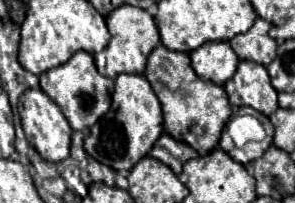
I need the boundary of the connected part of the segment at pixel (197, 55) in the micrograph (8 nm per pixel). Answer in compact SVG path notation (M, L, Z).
M207 42L201 48L193 50L189 56L197 76L219 86L233 78L239 64L239 58L229 42Z

